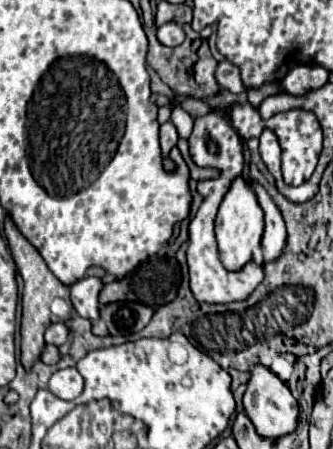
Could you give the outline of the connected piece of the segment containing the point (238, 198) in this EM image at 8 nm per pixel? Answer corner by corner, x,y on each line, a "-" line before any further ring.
237,176
237,180
233,180
229,192
223,196
223,202
219,206
217,220
215,220
215,234
217,234
217,242
219,242
221,262
225,264
225,268
239,270
239,268
243,268
245,262
249,262
253,258
253,248
259,246
261,234
263,234
263,210
257,202
253,188
249,186
249,182
243,176

